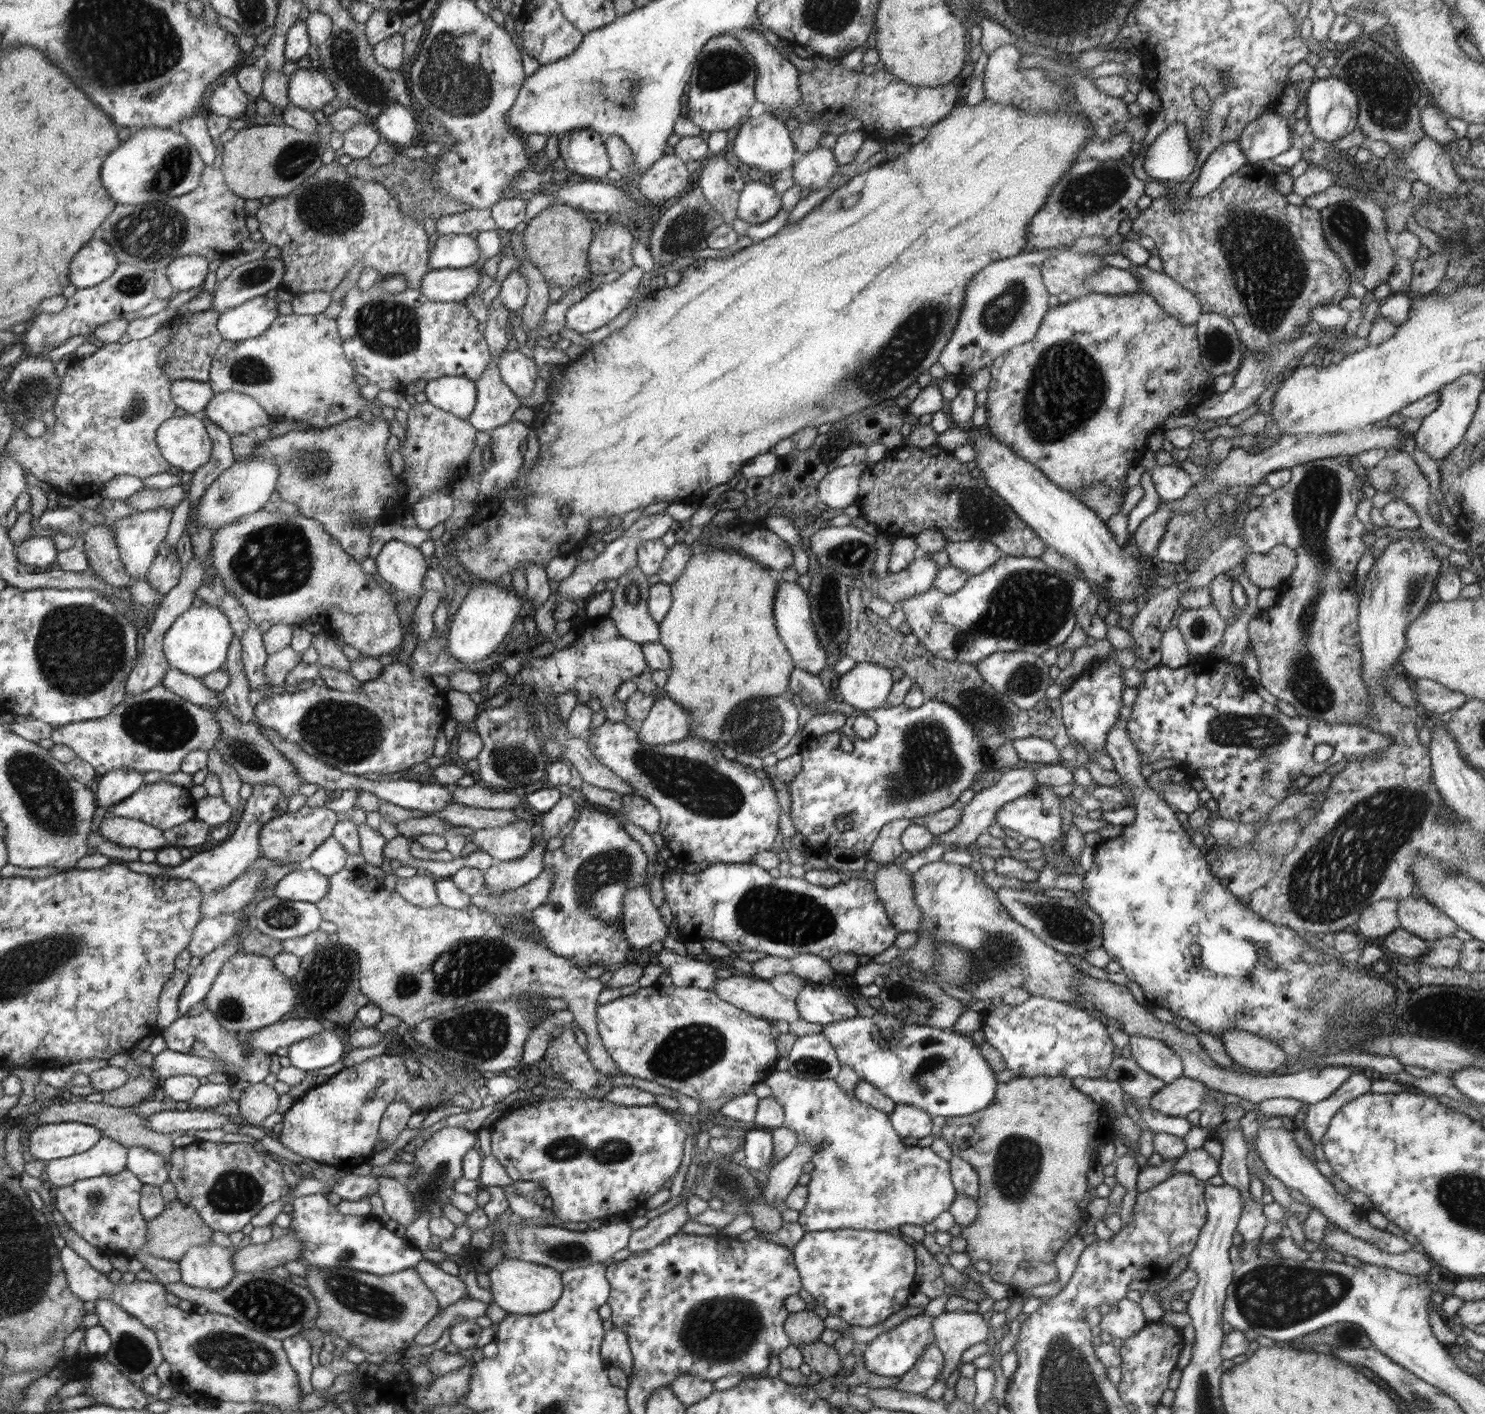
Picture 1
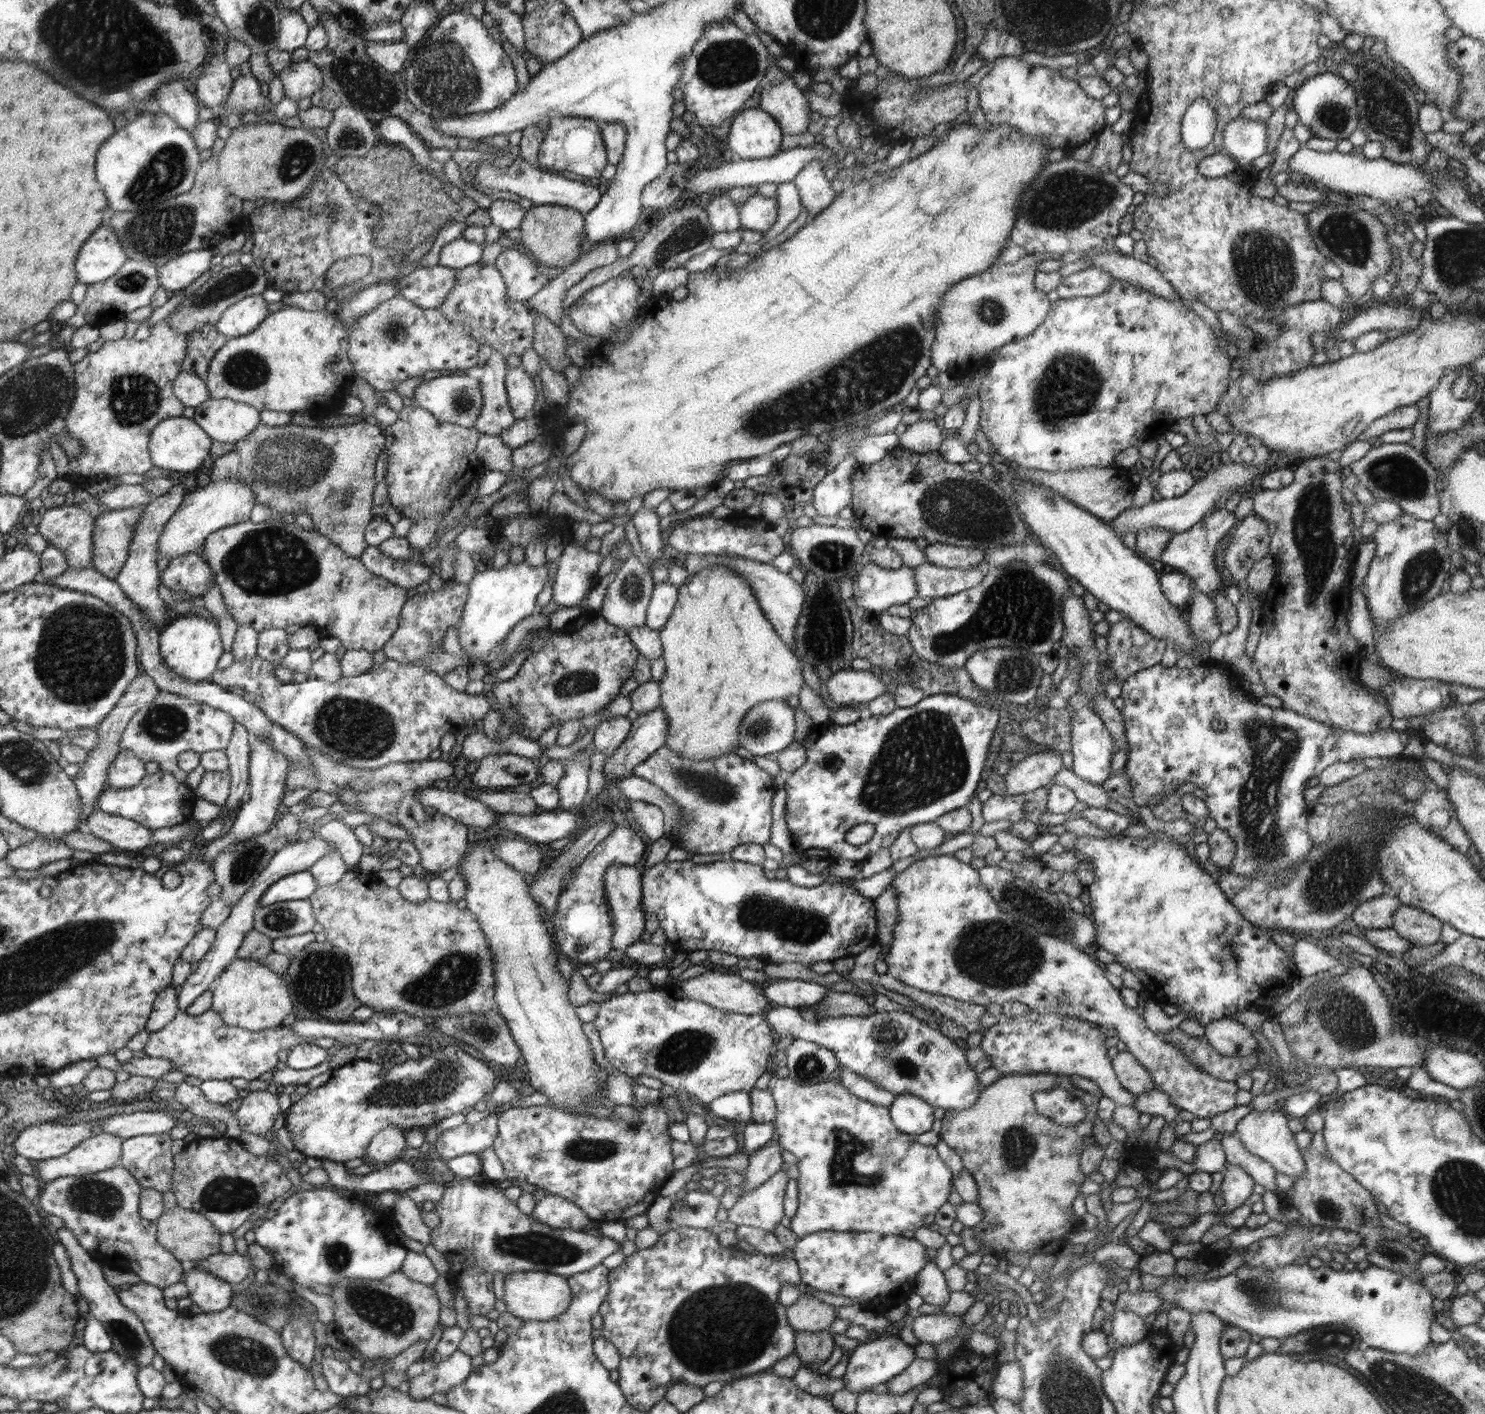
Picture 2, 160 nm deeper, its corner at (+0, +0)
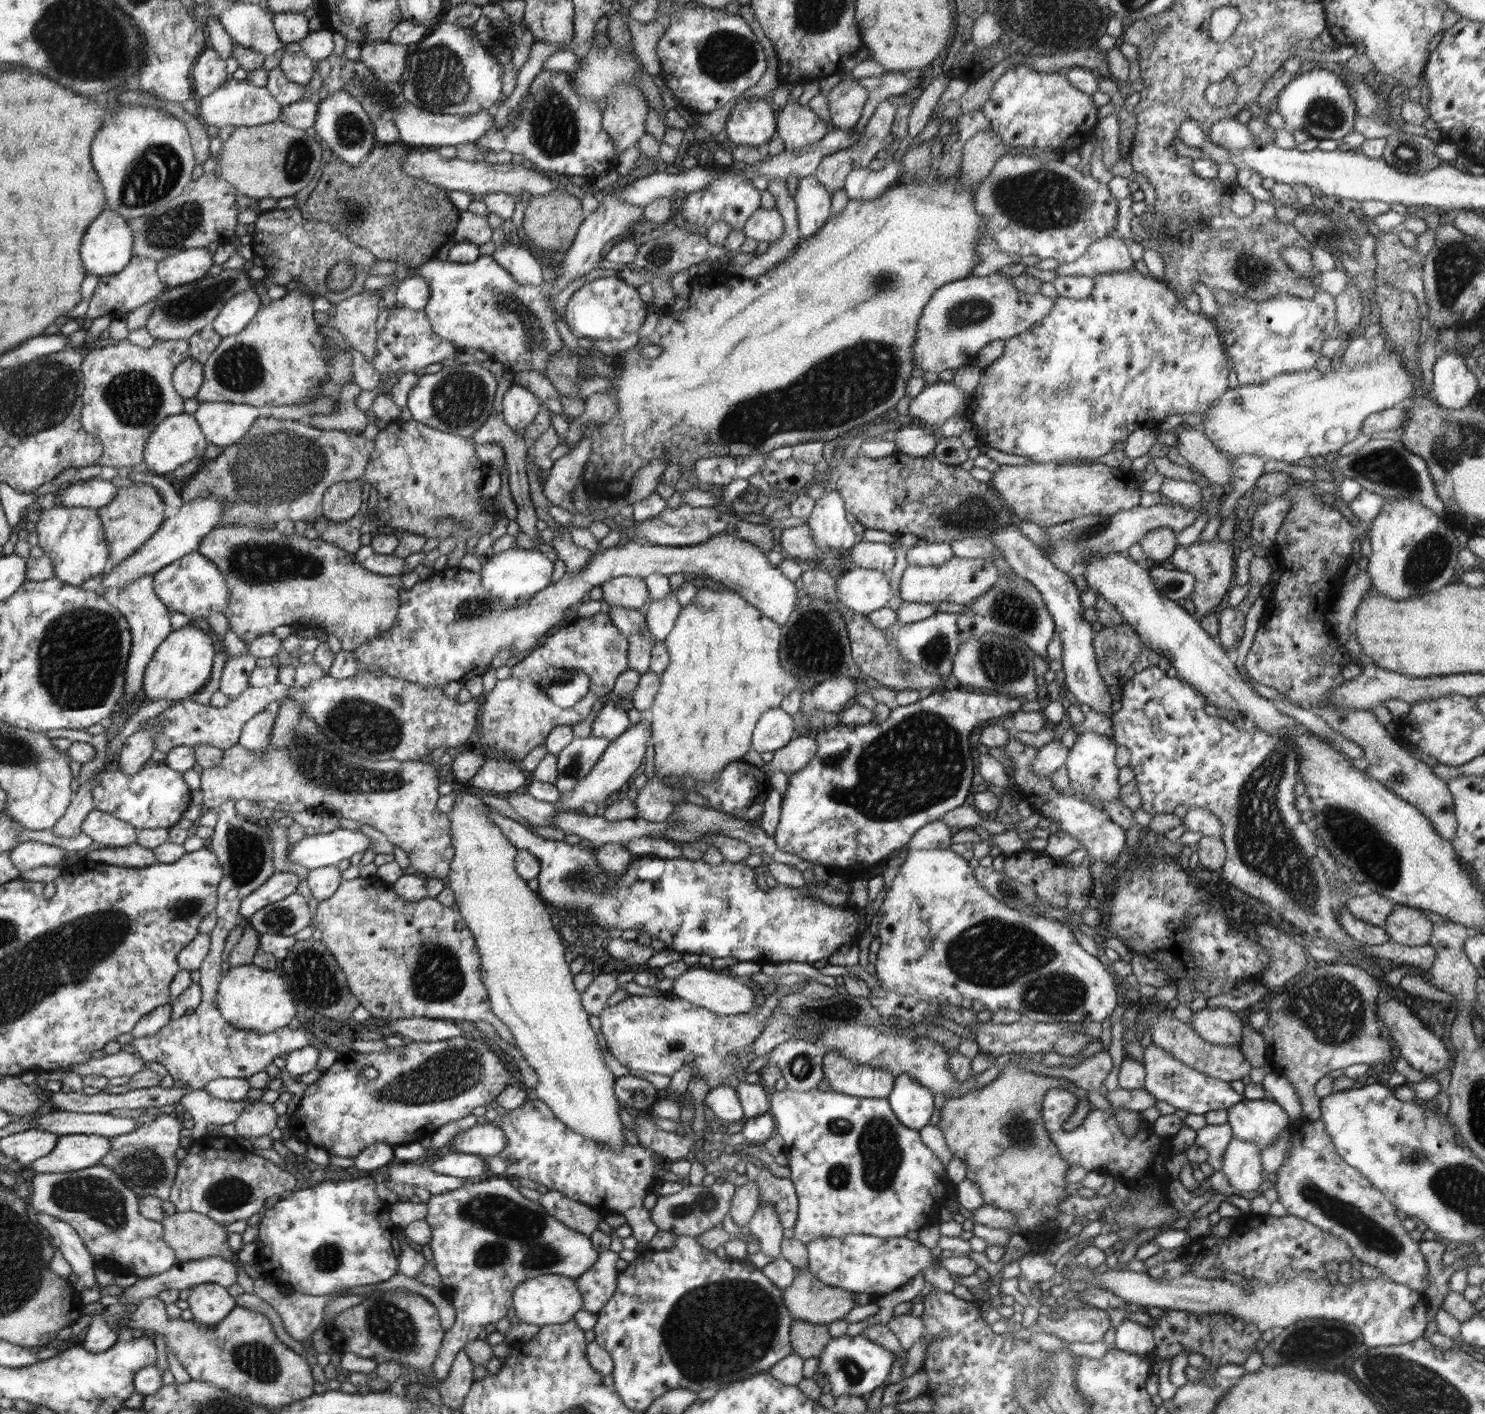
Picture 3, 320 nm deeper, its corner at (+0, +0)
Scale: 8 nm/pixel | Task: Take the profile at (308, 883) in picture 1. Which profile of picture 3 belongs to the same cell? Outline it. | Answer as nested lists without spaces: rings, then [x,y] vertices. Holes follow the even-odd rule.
[[[276,870],[261,887],[253,890],[239,906],[239,916],[248,920],[258,913],[264,906],[271,905],[286,898],[289,894],[296,893],[296,887],[300,885],[298,875],[289,871]]]

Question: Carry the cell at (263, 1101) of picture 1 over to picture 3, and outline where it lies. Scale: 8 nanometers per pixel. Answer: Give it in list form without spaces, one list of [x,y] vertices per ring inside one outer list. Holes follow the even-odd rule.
[[[262,1100],[250,1101],[250,1104],[235,1120],[235,1130],[241,1137],[260,1138],[276,1128],[279,1115],[274,1107]]]

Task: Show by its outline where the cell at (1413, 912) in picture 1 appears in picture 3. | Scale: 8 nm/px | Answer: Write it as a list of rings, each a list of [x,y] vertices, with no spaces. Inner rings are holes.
[[[1399,905],[1388,916],[1383,929],[1388,933],[1389,940],[1404,946],[1427,946],[1433,929],[1433,923],[1420,909]]]

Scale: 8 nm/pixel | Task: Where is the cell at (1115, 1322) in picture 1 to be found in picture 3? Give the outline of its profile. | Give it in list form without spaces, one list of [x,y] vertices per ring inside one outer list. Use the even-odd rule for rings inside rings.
[[[1122,1319],[1122,1324],[1113,1332],[1115,1334],[1109,1337],[1109,1341],[1118,1350],[1140,1356],[1154,1354],[1156,1341],[1150,1327]]]

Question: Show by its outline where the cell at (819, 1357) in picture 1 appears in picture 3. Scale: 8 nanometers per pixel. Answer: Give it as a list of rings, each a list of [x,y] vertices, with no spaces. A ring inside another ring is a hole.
[[[794,1319],[790,1332],[794,1352],[805,1359],[818,1358],[832,1338],[828,1329],[829,1325],[815,1325],[805,1320]]]

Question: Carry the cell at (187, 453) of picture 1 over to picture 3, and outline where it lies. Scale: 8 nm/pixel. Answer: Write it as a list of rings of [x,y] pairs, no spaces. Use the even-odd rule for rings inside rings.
[[[184,413],[174,417],[165,418],[148,437],[146,448],[143,452],[143,462],[148,466],[152,474],[164,476],[168,472],[174,472],[180,466],[195,458],[202,457],[210,444],[209,439],[202,431],[195,415]]]

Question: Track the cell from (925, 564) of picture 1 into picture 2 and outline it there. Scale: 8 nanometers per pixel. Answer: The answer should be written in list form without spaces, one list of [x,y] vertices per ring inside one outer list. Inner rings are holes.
[[[867,562],[852,575],[853,601],[876,614],[894,605],[907,604],[918,594],[914,569],[903,565],[890,570]]]

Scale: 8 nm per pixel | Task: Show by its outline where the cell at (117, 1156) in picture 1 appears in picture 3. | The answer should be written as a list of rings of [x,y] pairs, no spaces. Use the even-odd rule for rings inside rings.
[[[97,1134],[59,1136],[58,1145],[47,1157],[30,1165],[38,1174],[56,1174],[100,1165],[112,1150],[111,1139]]]

